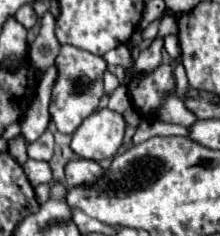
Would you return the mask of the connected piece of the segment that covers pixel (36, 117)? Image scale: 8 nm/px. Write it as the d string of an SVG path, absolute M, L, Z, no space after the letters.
M52 64L40 80L38 92L36 92L28 112L20 120L21 133L28 144L36 141L50 124L48 102L50 102L50 92L52 92L52 84L56 82L56 76L58 76L58 68L56 68L56 64Z

